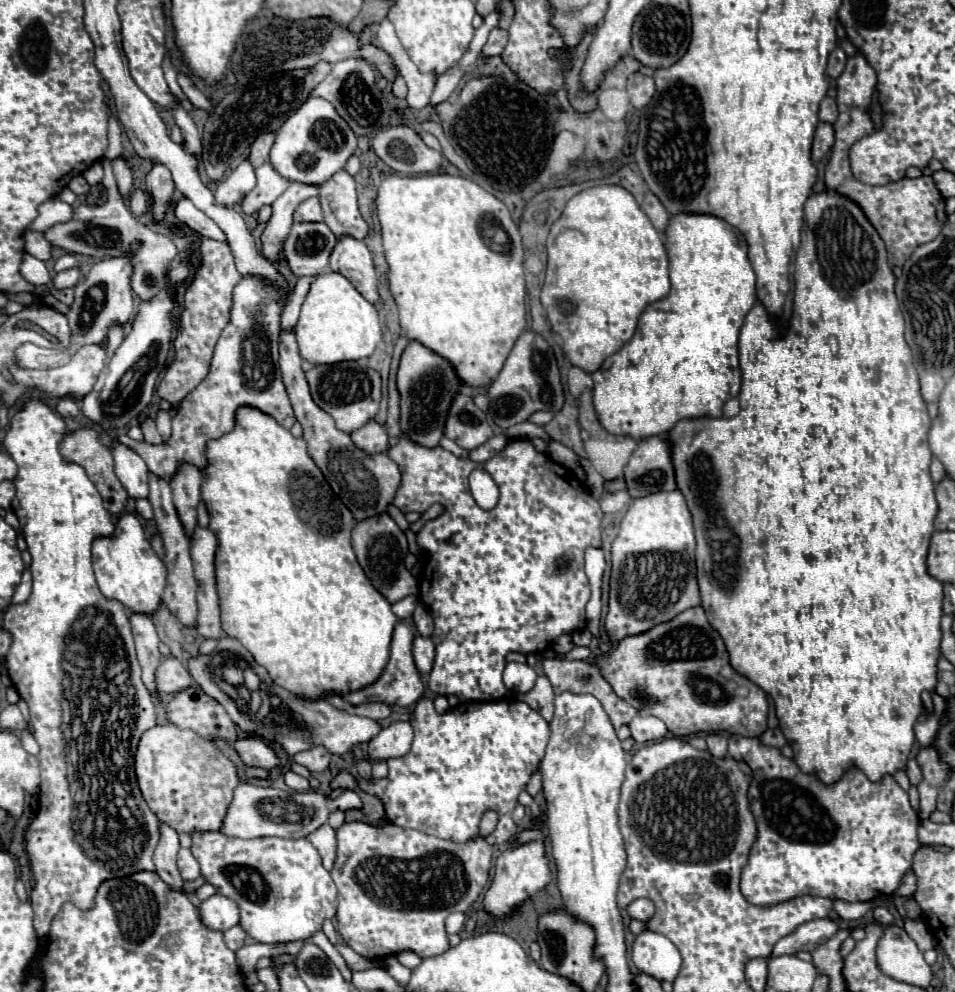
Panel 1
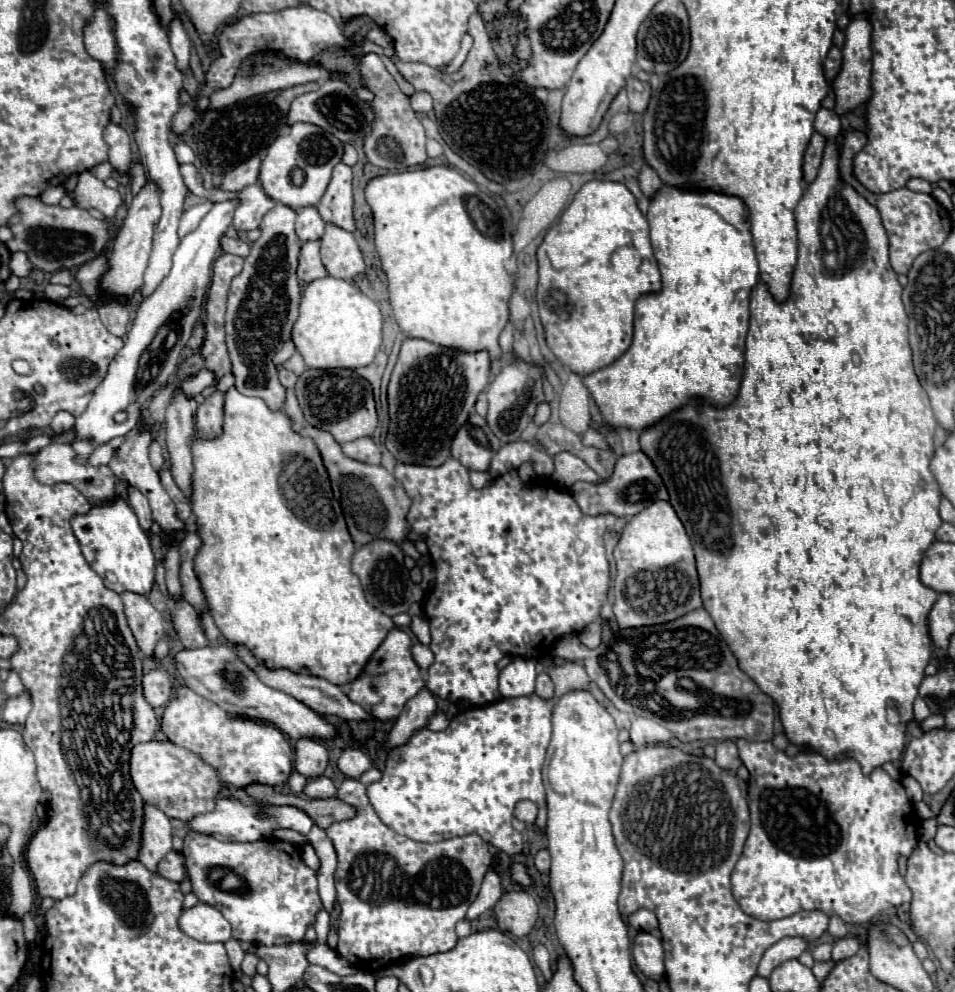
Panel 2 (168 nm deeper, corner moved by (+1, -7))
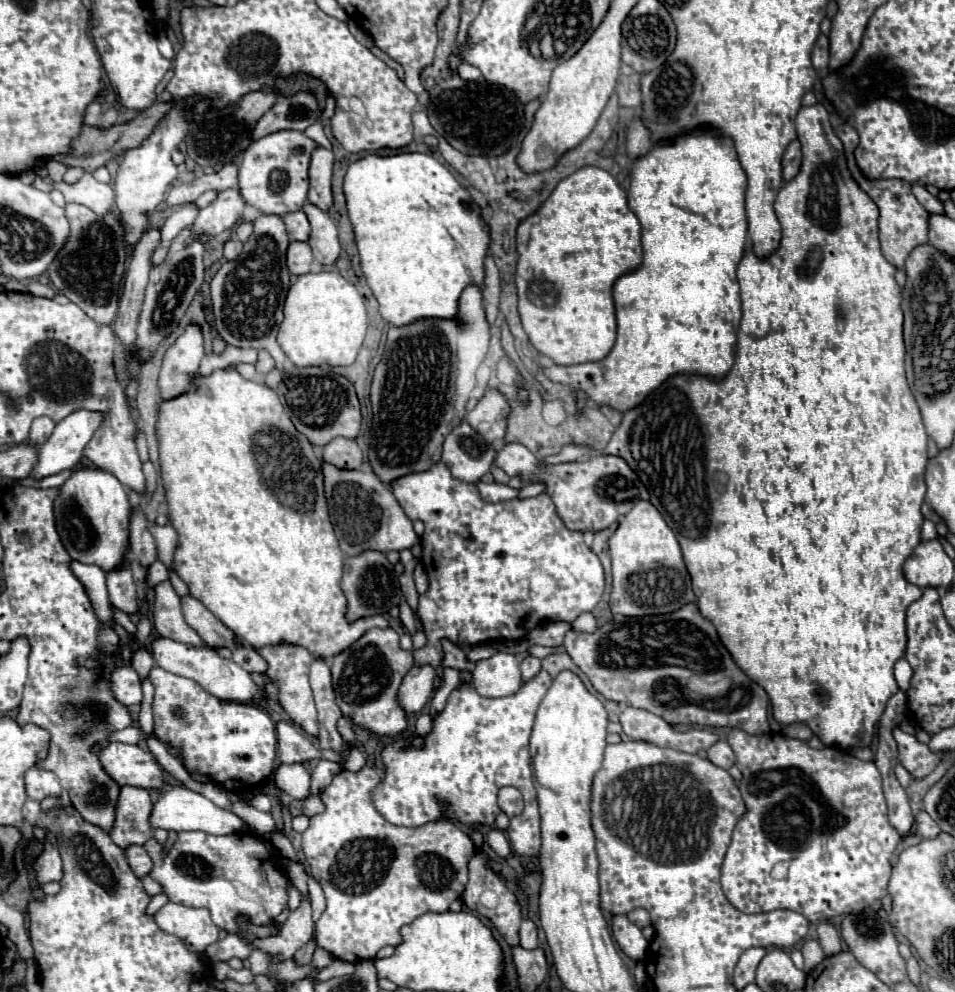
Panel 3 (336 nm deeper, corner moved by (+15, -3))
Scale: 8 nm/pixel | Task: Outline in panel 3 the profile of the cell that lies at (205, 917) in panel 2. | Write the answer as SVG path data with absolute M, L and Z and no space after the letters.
M167 902L153 916L157 926L183 940L191 952L205 952L205 948L219 938L219 928L213 924L205 908L189 908L177 902Z

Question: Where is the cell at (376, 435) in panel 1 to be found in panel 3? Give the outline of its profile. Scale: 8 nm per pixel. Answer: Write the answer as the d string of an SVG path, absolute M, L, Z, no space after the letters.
M337 438L331 440L327 446L323 446L323 462L345 470L359 470L363 462L363 454L355 440Z

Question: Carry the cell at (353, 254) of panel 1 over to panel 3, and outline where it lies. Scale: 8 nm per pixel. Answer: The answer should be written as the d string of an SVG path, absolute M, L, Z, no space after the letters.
M307 202L303 206L303 212L307 214L307 220L311 224L309 246L313 250L315 260L319 260L325 266L333 264L339 258L339 252L341 252L339 238L337 238L337 226L329 218L329 214L321 212L315 204Z

